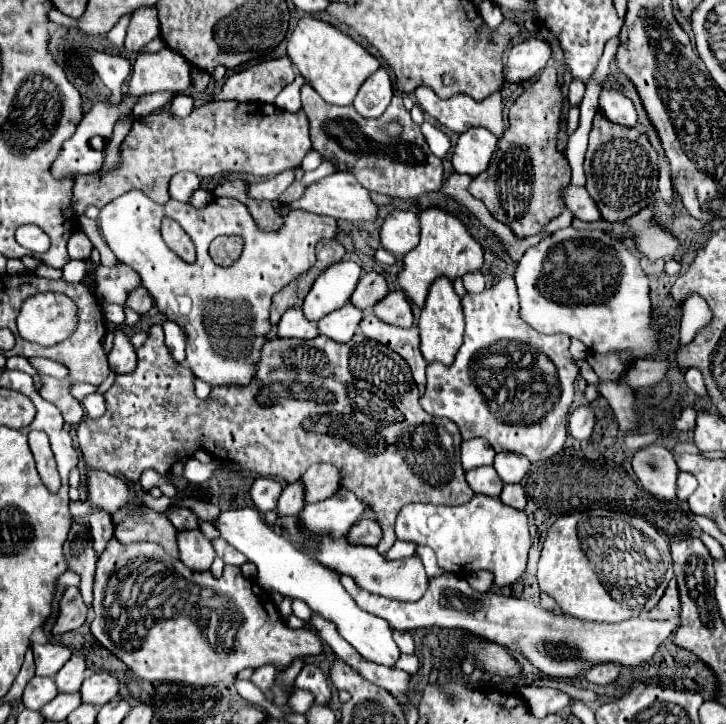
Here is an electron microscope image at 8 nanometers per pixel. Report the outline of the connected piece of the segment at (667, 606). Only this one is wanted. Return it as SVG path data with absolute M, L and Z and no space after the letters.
M672 580L668 584L668 590L664 592L664 596L660 598L660 602L648 612L648 618L652 618L652 620L674 620L674 618L678 618L678 610L680 610L678 588L676 588L676 580Z

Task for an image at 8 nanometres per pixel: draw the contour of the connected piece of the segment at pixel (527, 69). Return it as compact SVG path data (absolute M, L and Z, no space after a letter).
M532 36L528 40L522 40L510 50L508 64L506 64L506 78L504 88L508 82L528 82L532 80L540 70L544 70L546 62L550 60L552 46L538 36Z

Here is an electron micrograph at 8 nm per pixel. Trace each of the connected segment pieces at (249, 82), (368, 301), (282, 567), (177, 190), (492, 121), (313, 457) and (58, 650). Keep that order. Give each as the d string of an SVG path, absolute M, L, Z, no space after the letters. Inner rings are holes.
M288 56L258 62L226 78L218 100L272 104L286 84L294 82L294 66Z
M366 272L356 284L356 290L350 296L350 302L360 310L370 310L376 302L380 302L388 294L388 284L382 274Z
M242 508L242 510L222 510L216 520L212 520L220 536L232 544L236 550L240 550L250 562L258 566L256 582L272 592L280 592L282 596L300 598L304 600L314 612L322 614L324 618L332 620L338 626L338 632L348 640L364 658L384 664L388 668L396 666L396 660L400 658L400 650L392 638L392 630L386 620L372 616L356 606L356 602L350 598L350 594L342 588L340 578L334 570L322 566L316 560L310 560L302 554L298 546L294 546L290 540L286 540L282 534L274 532L256 508Z
M180 172L170 180L170 198L178 202L190 202L194 190L200 188L200 178L192 172Z
M420 86L420 88L414 90L414 96L416 96L418 106L420 106L428 116L436 118L440 124L444 124L446 128L450 128L450 130L456 132L456 134L462 134L462 132L466 132L468 128L478 128L478 126L490 130L490 132L492 132L494 136L498 136L498 138L502 138L504 132L506 132L506 124L504 124L502 114L500 114L502 98L500 98L498 92L492 94L488 100L482 100L482 102L476 102L476 100L472 100L470 96L464 96L464 94L458 94L458 96L452 96L452 98L448 98L448 100L442 100L442 98L438 98L428 86Z
M154 324L150 330L148 330L148 340L144 342L142 348L138 348L138 368L132 372L132 374L120 374L116 376L116 382L112 384L112 388L106 392L106 414L102 418L84 418L78 426L76 426L76 436L78 436L78 448L82 452L82 458L84 462L94 468L94 470L104 470L108 474L122 474L126 480L130 482L136 482L140 478L140 474L146 470L146 468L154 468L156 472L160 474L168 474L170 472L170 466L174 466L174 458L176 460L182 460L184 454L190 458L198 446L204 448L214 460L220 460L220 462L232 462L240 466L240 470L250 470L254 474L260 474L260 476L270 476L270 478L280 478L284 480L286 484L294 484L300 480L300 476L312 466L312 464L318 464L318 462L326 462L326 464L332 464L340 470L340 486L342 488L348 488L352 490L360 502L364 502L368 508L374 510L376 514L376 522L380 524L382 528L382 540L380 544L376 546L380 554L386 554L392 544L394 544L394 520L396 520L396 514L400 512L400 508L404 504L410 504L410 502L428 502L428 504L444 504L444 506L460 506L460 504L466 504L472 500L474 492L472 488L468 486L466 478L464 478L464 470L462 470L462 464L460 464L460 444L462 444L462 436L460 436L460 430L458 426L448 420L448 418L434 418L430 416L428 412L422 410L420 406L420 392L418 392L418 386L410 374L410 368L408 364L396 354L392 352L390 348L386 348L384 344L376 342L376 340L370 340L366 338L364 334L356 332L352 336L350 342L334 342L326 336L316 336L312 340L298 340L298 338L290 338L290 340L280 340L280 338L274 338L274 340L266 340L266 344L262 346L262 354L260 354L260 362L256 364L256 374L252 378L252 382L248 386L240 386L240 384L232 384L232 386L218 386L218 388L212 388L210 392L210 398L208 400L198 400L194 396L194 384L192 384L192 374L186 372L188 376L184 376L184 366L174 362L166 344L164 344L164 332L162 332L162 326L160 324ZM264 362L280 362L278 366L274 368L268 368L264 366Z
M34 644L34 660L36 660L36 676L54 676L64 662L72 656L72 650L62 644Z

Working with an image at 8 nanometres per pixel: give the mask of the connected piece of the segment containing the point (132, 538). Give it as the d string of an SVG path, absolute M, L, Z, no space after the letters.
M142 508L140 518L126 518L116 526L116 540L122 544L134 544L134 542L156 542L160 544L172 558L178 558L178 546L176 546L176 534L178 530L172 526L172 522L158 512L152 512L148 508Z

